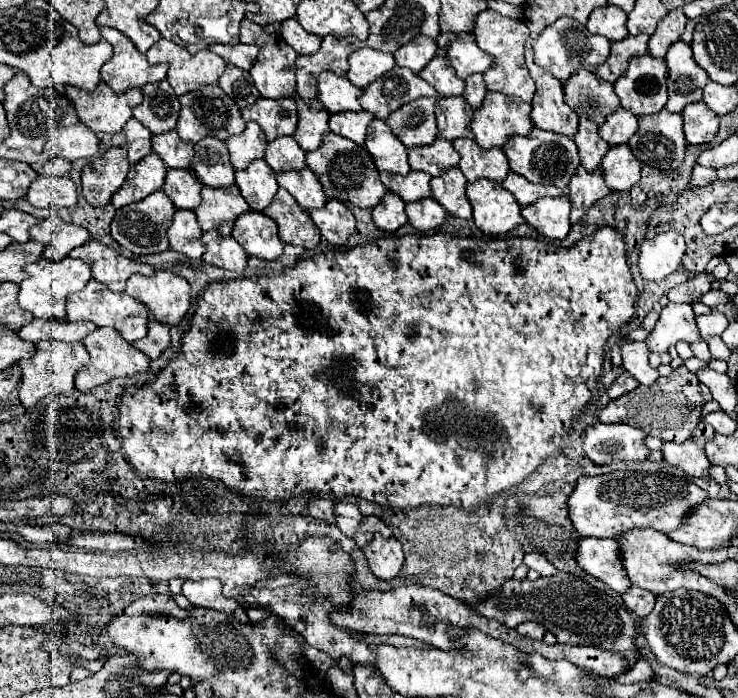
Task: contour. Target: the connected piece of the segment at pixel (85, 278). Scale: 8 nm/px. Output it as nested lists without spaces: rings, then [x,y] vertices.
[[[41,257],[37,263],[31,263],[25,267],[27,271],[27,279],[19,283],[21,291],[19,291],[19,305],[23,309],[27,309],[29,313],[33,313],[35,317],[43,317],[43,319],[57,319],[57,321],[65,321],[65,301],[69,295],[79,293],[85,289],[85,285],[91,279],[91,269],[85,261],[79,259],[71,259],[65,257],[63,261],[47,261],[45,257]]]

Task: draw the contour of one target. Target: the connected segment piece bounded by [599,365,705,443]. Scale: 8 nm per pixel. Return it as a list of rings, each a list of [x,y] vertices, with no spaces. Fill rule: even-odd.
[[[681,365],[679,369],[673,369],[671,375],[659,377],[653,385],[639,385],[635,391],[609,401],[607,407],[599,415],[599,421],[601,423],[627,423],[645,431],[647,435],[661,437],[663,441],[683,443],[687,441],[687,437],[691,437],[693,429],[699,425],[703,405],[705,401],[703,401],[695,373],[689,373],[689,369]]]

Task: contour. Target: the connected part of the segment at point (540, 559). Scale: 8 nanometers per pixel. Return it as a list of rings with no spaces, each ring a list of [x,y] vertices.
[[[527,553],[523,563],[529,567],[529,569],[535,569],[541,577],[551,577],[557,573],[557,569],[541,555],[541,553]]]

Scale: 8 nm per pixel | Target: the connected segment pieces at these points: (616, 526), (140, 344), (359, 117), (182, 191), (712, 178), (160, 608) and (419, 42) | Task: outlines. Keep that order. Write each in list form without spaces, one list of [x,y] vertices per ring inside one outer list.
[[[643,461],[637,471],[613,471],[599,477],[581,477],[575,491],[571,493],[567,505],[571,521],[577,525],[575,531],[581,537],[607,537],[615,539],[623,533],[637,529],[657,529],[661,533],[671,533],[683,525],[683,519],[693,513],[693,509],[707,499],[707,493],[689,481],[685,475],[679,477],[675,467],[665,465],[665,461]]]
[[[149,321],[149,333],[143,339],[133,343],[133,347],[143,351],[149,359],[157,359],[169,345],[171,345],[169,327],[159,325],[157,321]]]
[[[345,111],[345,113],[337,113],[337,115],[329,117],[329,129],[341,137],[355,141],[357,145],[363,145],[367,125],[373,119],[375,119],[375,115],[367,113],[367,111],[357,111],[357,113]]]
[[[169,169],[163,191],[177,209],[197,209],[201,201],[201,183],[187,169]]]
[[[695,165],[691,175],[693,175],[693,185],[697,185],[697,187],[707,187],[707,185],[713,185],[717,181],[717,173],[711,167]]]
[[[145,595],[137,601],[133,601],[127,609],[127,615],[171,615],[177,619],[187,619],[191,613],[187,609],[181,609],[173,597],[169,595]]]
[[[415,37],[415,41],[397,49],[393,55],[399,67],[409,67],[413,73],[419,73],[437,55],[437,45],[435,39]]]

